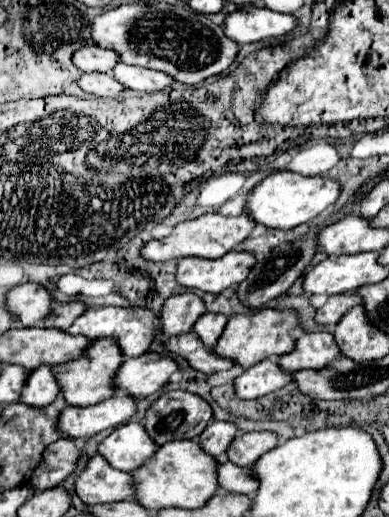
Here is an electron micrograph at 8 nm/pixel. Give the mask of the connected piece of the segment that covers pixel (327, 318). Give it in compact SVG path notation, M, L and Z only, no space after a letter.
M354 292L328 296L328 302L322 308L318 308L318 312L316 312L316 322L326 324L326 326L336 324L350 308L354 308L360 302L362 302L360 294L354 294Z

